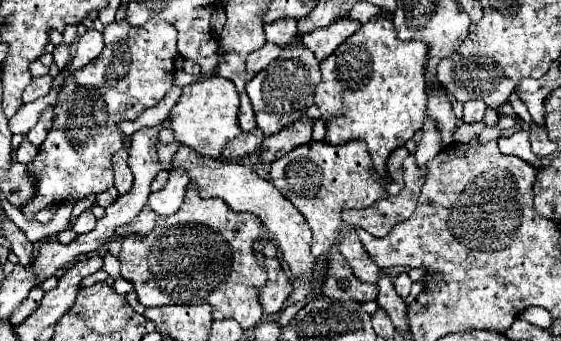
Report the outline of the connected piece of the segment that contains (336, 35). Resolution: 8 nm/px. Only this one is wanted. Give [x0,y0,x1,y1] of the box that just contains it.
[302,18,362,60]

